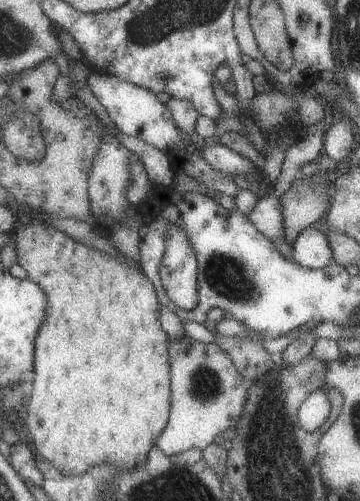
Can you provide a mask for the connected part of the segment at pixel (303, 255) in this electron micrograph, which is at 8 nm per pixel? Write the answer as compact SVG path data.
M321 225L303 228L290 246L292 260L295 260L299 266L317 270L334 262L327 236Z

